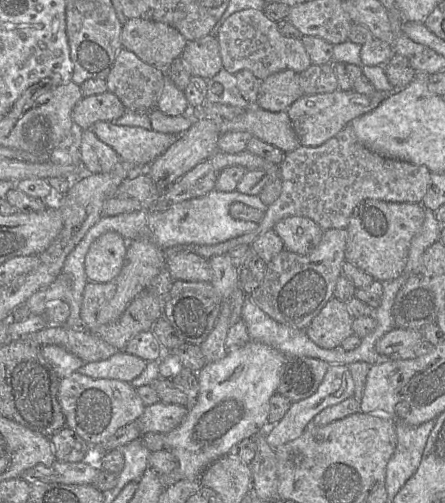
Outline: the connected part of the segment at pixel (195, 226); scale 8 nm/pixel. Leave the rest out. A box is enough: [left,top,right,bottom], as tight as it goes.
[62,189,267,329]

